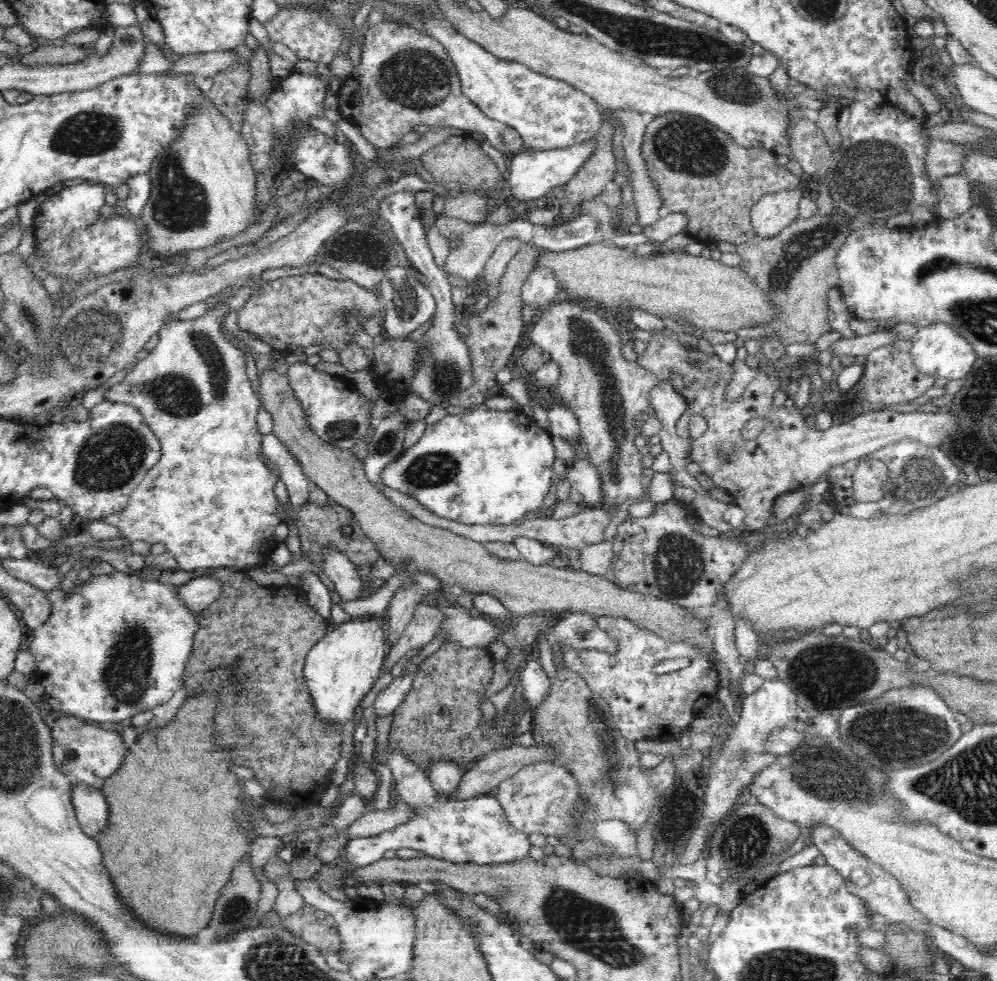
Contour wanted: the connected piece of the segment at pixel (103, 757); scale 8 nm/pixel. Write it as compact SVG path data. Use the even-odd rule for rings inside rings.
M72 715L56 718L51 733L53 761L75 787L84 784L101 789L106 779L120 768L129 749L118 731L106 730L101 724L88 723Z

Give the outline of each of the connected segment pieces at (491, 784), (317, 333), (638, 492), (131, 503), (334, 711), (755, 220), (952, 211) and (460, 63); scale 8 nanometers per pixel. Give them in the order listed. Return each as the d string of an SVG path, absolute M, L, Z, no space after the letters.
M507 743L507 745L485 754L480 760L476 761L476 764L469 766L454 792L436 791L436 794L441 800L445 798L448 802L450 800L464 800L491 794L503 780L514 776L522 766L526 766L530 762L536 762L536 760L538 762L552 760L552 749L550 747L538 747L538 745L525 748L520 744Z
M308 273L282 277L260 284L256 294L252 294L245 305L239 310L238 326L243 331L253 333L258 340L268 343L276 352L291 354L298 349L311 346L323 349L334 349L336 352L346 350L356 344L356 336L365 331L364 324L372 318L384 318L384 306L380 293L356 284L346 278L332 279L321 273Z
M560 298L552 304L548 310L542 312L535 320L529 341L540 348L547 358L559 365L560 376L554 389L545 396L550 403L556 406L564 406L570 409L578 419L582 439L587 444L590 462L599 473L600 485L602 485L602 498L598 506L613 511L624 504L626 500L633 498L645 498L643 489L647 483L644 477L645 466L642 465L643 456L636 447L636 436L640 436L642 427L642 414L652 408L650 394L652 390L662 382L656 373L648 371L638 363L638 360L628 361L622 352L621 335L610 322L599 316L597 310L587 310L583 304Z
M223 298L217 307L209 310L201 318L196 318L196 320L184 321L176 315L169 315L158 332L160 342L150 356L145 360L140 360L140 364L128 372L120 384L114 384L104 396L105 400L136 407L144 422L159 438L162 455L160 461L146 473L144 480L129 494L126 508L120 513L104 517L100 521L117 526L120 535L127 537L130 542L136 542L136 540L145 540L150 544L162 542L167 550L174 554L175 560L179 564L178 568L182 573L191 573L196 569L210 569L216 566L237 568L238 570L255 569L269 559L268 554L272 552L272 549L278 543L274 535L276 526L281 523L280 507L274 493L277 476L266 468L259 456L264 443L264 437L258 433L256 427L256 414L258 414L260 402L256 398L248 378L247 360L245 355L234 344L230 344L228 340L224 339L221 334L219 316L224 316L226 312L229 313L230 309L225 302L225 298Z
M379 614L352 615L338 623L308 653L304 674L317 715L328 722L344 724L354 718L358 702L381 676L388 653L386 617Z
M797 189L765 194L751 208L750 220L762 238L773 237L798 217L798 202L803 196Z
M962 174L949 175L940 180L943 196L935 208L940 219L953 219L962 216L974 204L970 180Z
M430 19L423 29L431 37L437 38L447 50L461 80L464 96L467 96L489 118L506 124L518 131L523 140L524 151L545 151L565 149L566 147L592 141L603 122L599 104L585 92L574 88L571 84L540 73L534 72L525 64L498 58L482 48L468 37L458 33L446 19Z

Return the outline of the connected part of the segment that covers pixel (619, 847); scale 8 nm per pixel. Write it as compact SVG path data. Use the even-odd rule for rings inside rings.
M606 820L594 826L594 835L602 843L606 843L610 849L616 851L617 856L628 858L639 854L637 836L631 834L631 830L622 820Z

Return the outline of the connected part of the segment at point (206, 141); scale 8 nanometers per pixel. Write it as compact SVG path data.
M205 97L205 102L192 102L186 110L187 118L185 119L182 132L166 146L166 148L160 148L159 153L156 154L156 158L152 160L150 170L147 175L150 177L150 184L152 188L150 190L150 198L144 210L142 211L142 220L146 223L146 236L148 236L148 246L155 253L162 252L162 254L168 254L172 260L172 254L178 254L178 252L184 252L186 250L192 250L192 248L206 248L212 246L215 242L222 242L222 240L228 240L236 234L240 234L242 230L246 230L248 226L252 226L259 218L256 214L256 175L254 175L254 169L248 161L248 145L242 138L240 132L224 117L224 115L216 108L216 105Z

